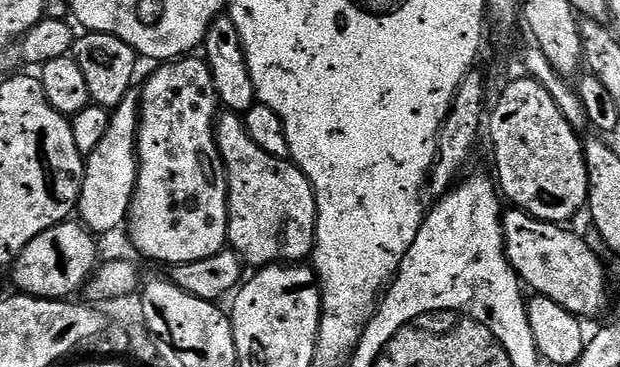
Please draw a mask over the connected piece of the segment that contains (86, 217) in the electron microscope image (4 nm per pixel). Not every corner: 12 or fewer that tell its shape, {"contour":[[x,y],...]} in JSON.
{"contour":[[132,91],[86,154],[77,217],[92,233],[128,220],[139,183]]}

